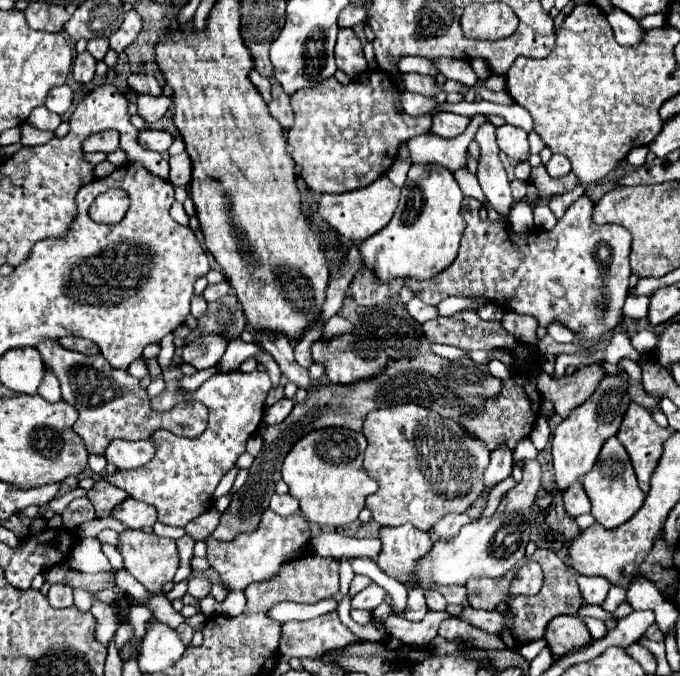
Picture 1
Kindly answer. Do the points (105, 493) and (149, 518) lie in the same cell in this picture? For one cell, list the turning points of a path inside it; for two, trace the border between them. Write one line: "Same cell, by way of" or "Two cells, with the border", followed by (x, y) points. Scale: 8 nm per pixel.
Two cells, with the border (111, 516), (113, 509), (116, 509), (120, 504), (122, 504), (122, 502), (124, 502), (124, 500), (127, 500), (129, 497)

